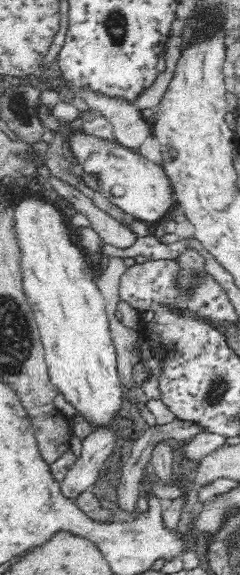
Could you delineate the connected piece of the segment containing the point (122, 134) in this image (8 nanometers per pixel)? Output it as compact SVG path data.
M77 90L77 96L82 98L90 110L100 113L113 127L114 138L121 145L139 151L145 139L153 132L150 121L142 117L141 110L121 98L106 98L91 90Z

